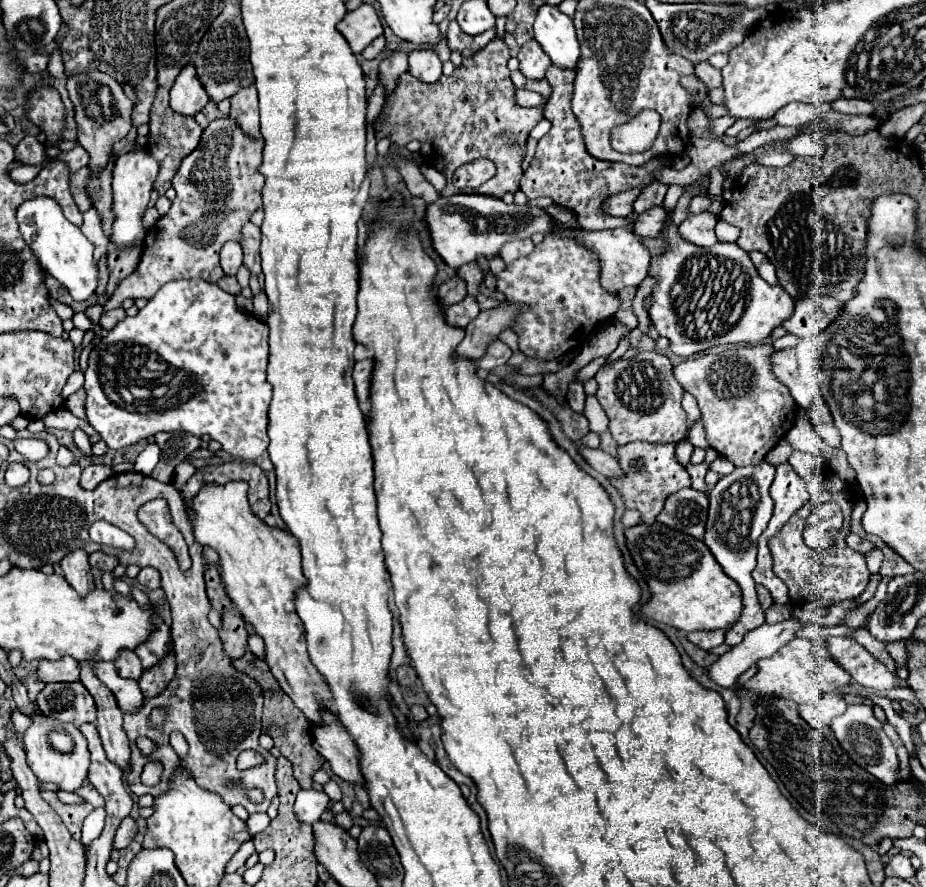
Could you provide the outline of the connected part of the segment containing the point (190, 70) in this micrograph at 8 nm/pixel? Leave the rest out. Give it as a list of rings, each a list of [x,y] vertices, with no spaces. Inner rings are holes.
[[[188,64],[184,72],[176,78],[172,90],[170,90],[170,108],[184,116],[194,116],[200,112],[208,102],[208,94],[204,92],[204,86],[200,84],[200,78],[196,76],[194,64]]]

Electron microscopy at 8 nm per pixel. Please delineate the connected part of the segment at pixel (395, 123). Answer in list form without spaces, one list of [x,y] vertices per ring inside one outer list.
[[[492,40],[482,52],[466,58],[452,76],[442,76],[436,84],[424,84],[408,72],[400,76],[400,86],[386,100],[384,112],[374,124],[376,138],[390,136],[396,146],[406,146],[410,140],[422,142],[424,164],[440,166],[448,180],[444,196],[458,193],[452,186],[452,174],[458,166],[474,160],[488,158],[496,164],[498,172],[492,180],[477,188],[460,192],[484,194],[502,198],[506,192],[516,192],[522,178],[522,160],[526,152],[526,138],[530,130],[544,118],[542,108],[520,108],[514,102],[514,84],[508,70],[508,46],[504,40]]]

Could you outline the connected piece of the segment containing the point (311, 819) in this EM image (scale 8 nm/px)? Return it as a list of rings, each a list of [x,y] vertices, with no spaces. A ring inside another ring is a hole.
[[[314,788],[300,790],[296,804],[294,804],[294,812],[300,822],[314,824],[320,820],[322,812],[328,808],[328,802],[330,802],[330,798],[324,792],[318,792]]]

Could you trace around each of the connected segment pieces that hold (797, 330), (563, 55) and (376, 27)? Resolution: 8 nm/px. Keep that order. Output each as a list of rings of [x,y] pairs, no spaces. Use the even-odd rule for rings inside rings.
[[[828,296],[804,298],[796,302],[794,314],[782,326],[798,338],[816,338],[836,320],[842,308],[844,308],[844,302],[832,300]]]
[[[540,6],[534,22],[534,40],[540,42],[552,64],[576,72],[580,60],[580,44],[576,40],[572,20],[558,12],[556,6]]]
[[[362,4],[360,8],[348,12],[342,22],[338,24],[338,32],[346,38],[352,52],[362,52],[374,38],[382,34],[382,24],[376,16],[376,10],[368,4]]]

